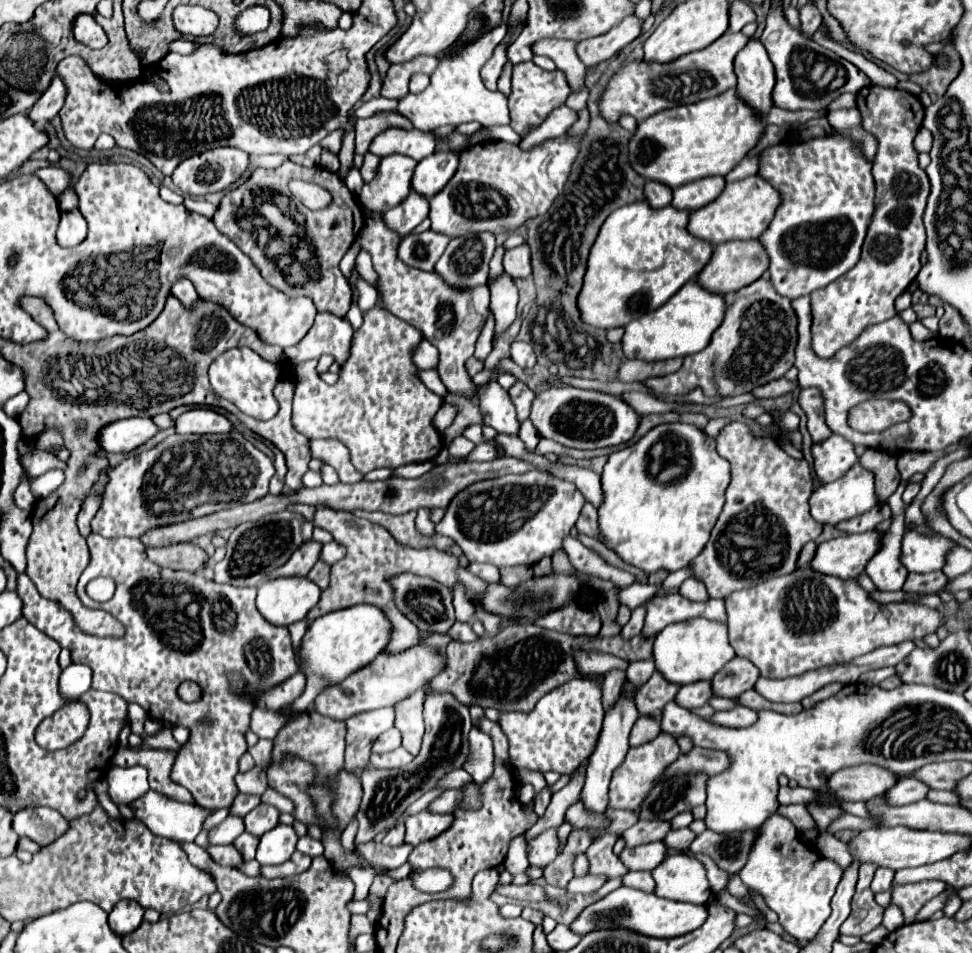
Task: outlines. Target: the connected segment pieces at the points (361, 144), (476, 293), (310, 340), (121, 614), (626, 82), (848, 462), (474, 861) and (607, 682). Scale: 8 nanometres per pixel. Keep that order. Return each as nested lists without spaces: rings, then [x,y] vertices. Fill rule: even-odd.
[[[378,112],[370,118],[362,118],[356,122],[356,152],[366,154],[372,140],[386,130],[386,126],[404,126],[404,128],[412,128],[412,124],[408,120],[404,120],[402,114],[398,112]]]
[[[384,218],[366,220],[364,228],[358,232],[358,238],[356,238],[362,250],[366,250],[372,256],[374,270],[380,274],[378,290],[382,294],[382,300],[388,312],[392,312],[396,318],[418,328],[422,336],[430,340],[432,346],[438,348],[436,372],[442,384],[448,388],[448,392],[470,398],[476,386],[470,382],[464,362],[474,354],[474,344],[480,336],[482,326],[490,316],[490,310],[488,310],[490,290],[484,284],[484,288],[472,288],[468,292],[460,292],[460,288],[448,288],[448,284],[444,284],[440,276],[436,276],[436,272],[408,268],[408,264],[404,264],[396,252],[396,248],[400,246],[400,240],[402,236],[398,232],[392,232],[384,224]]]
[[[318,314],[310,332],[300,340],[300,344],[286,348],[286,356],[290,362],[300,364],[304,360],[320,358],[322,354],[332,354],[340,366],[348,360],[348,348],[352,346],[352,326],[346,318],[338,318],[332,314]]]
[[[98,534],[88,536],[88,548],[90,548],[90,564],[80,576],[78,582],[78,596],[84,602],[86,608],[102,608],[110,612],[120,624],[124,624],[124,636],[122,638],[100,638],[86,634],[80,630],[68,610],[62,606],[42,598],[32,584],[32,580],[26,574],[18,574],[18,588],[16,592],[24,600],[24,618],[32,622],[38,630],[54,638],[62,648],[68,648],[72,652],[72,662],[80,662],[92,668],[94,690],[108,690],[118,696],[122,696],[128,702],[140,704],[150,718],[164,720],[170,724],[180,724],[190,728],[190,740],[188,744],[178,752],[174,768],[172,768],[172,780],[194,796],[194,800],[204,808],[224,808],[230,806],[232,800],[238,794],[238,788],[234,784],[234,776],[238,774],[238,760],[248,750],[244,734],[250,730],[250,714],[254,710],[252,696],[242,694],[236,696],[230,692],[226,672],[236,670],[242,672],[248,680],[250,690],[264,690],[272,688],[292,674],[298,672],[298,664],[292,652],[292,642],[288,628],[280,628],[274,624],[268,624],[264,616],[260,616],[254,598],[256,588],[238,588],[232,584],[216,584],[206,580],[202,574],[196,572],[184,572],[184,570],[170,570],[160,568],[152,564],[144,556],[144,546],[138,538],[116,538],[108,540]],[[98,576],[108,576],[116,582],[116,592],[108,602],[96,602],[86,594],[86,584]],[[182,682],[196,682],[202,688],[202,698],[198,702],[184,702],[178,696],[178,686]],[[202,718],[208,718],[208,724],[202,724]]]
[[[726,32],[712,46],[698,52],[690,52],[688,56],[680,56],[668,64],[646,64],[644,60],[640,60],[640,62],[630,62],[626,66],[620,66],[610,78],[610,82],[606,84],[598,100],[600,116],[608,124],[616,124],[624,114],[634,116],[638,122],[642,122],[660,110],[718,96],[720,92],[734,86],[732,62],[734,62],[734,56],[746,46],[746,42],[748,38],[742,32],[738,34]]]
[[[832,434],[828,440],[820,444],[814,444],[812,456],[816,476],[822,484],[834,482],[836,478],[844,476],[858,462],[854,446],[838,434]]]
[[[488,718],[480,720],[480,730],[492,736],[494,756],[496,756],[494,776],[486,784],[480,786],[482,796],[484,796],[482,798],[484,806],[476,812],[456,810],[454,822],[446,832],[442,832],[434,840],[428,840],[428,842],[416,846],[410,854],[410,862],[412,862],[414,870],[446,868],[452,872],[454,886],[448,892],[444,892],[444,896],[450,896],[454,900],[470,898],[470,884],[472,884],[474,874],[484,868],[500,866],[506,858],[510,840],[514,836],[522,834],[524,830],[528,830],[538,820],[534,812],[526,812],[524,806],[518,802],[518,780],[514,778],[510,762],[508,762],[508,738],[504,736],[504,730],[496,722],[490,722]]]
[[[612,670],[604,676],[604,684],[602,684],[602,700],[604,700],[604,710],[608,712],[612,708],[612,704],[616,704],[616,698],[620,698],[620,686],[624,682],[626,674],[620,670]]]

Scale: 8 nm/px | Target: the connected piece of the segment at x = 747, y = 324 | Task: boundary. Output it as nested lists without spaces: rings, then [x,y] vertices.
[[[764,278],[730,292],[726,298],[726,316],[704,352],[686,356],[678,372],[644,380],[654,396],[684,396],[694,388],[702,388],[704,396],[740,396],[752,392],[758,384],[768,384],[784,376],[794,362],[796,314],[790,300],[774,292],[772,284]]]

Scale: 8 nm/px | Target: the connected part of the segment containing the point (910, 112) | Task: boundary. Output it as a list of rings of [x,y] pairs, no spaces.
[[[870,86],[868,96],[866,90],[856,96],[856,106],[862,114],[862,126],[876,136],[880,142],[880,154],[874,160],[872,174],[876,180],[876,212],[872,214],[872,224],[868,224],[868,240],[864,240],[864,252],[860,256],[860,264],[852,268],[852,272],[846,272],[840,276],[840,280],[828,284],[828,288],[820,288],[812,292],[810,296],[810,308],[812,308],[812,350],[820,358],[830,358],[840,348],[848,346],[852,340],[860,336],[860,332],[868,324],[878,324],[896,314],[894,300],[908,288],[908,284],[918,276],[920,270],[920,252],[924,248],[926,232],[922,224],[922,212],[926,208],[926,198],[930,194],[930,182],[926,172],[918,166],[918,154],[912,146],[912,140],[916,132],[920,130],[924,110],[920,100],[904,90],[898,88],[882,88],[882,86]]]

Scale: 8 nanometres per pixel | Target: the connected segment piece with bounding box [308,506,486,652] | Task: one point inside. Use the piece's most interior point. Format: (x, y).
(373, 557)

